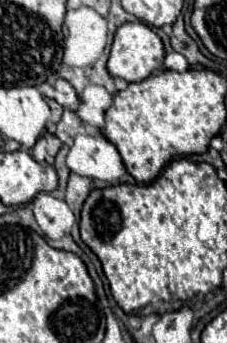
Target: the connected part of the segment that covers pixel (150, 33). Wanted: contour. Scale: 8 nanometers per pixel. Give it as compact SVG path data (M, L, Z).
M141 21L123 23L115 31L115 39L113 39L109 61L107 61L107 71L111 77L121 77L129 83L139 83L143 79L147 79L149 75L157 73L159 69L163 69L163 57L165 57L163 43L151 27L147 27Z

